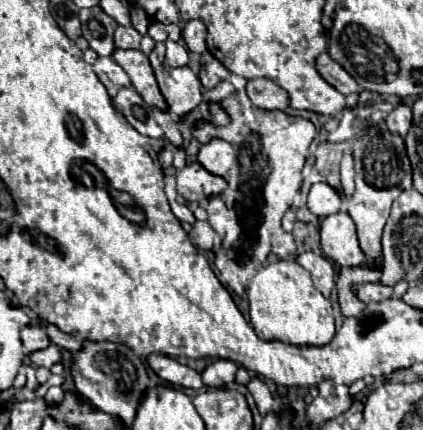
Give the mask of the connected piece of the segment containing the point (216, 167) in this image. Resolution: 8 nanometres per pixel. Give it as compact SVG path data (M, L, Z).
M213 139L201 147L197 161L207 173L223 177L231 169L231 165L237 161L237 153L229 143L221 139Z

